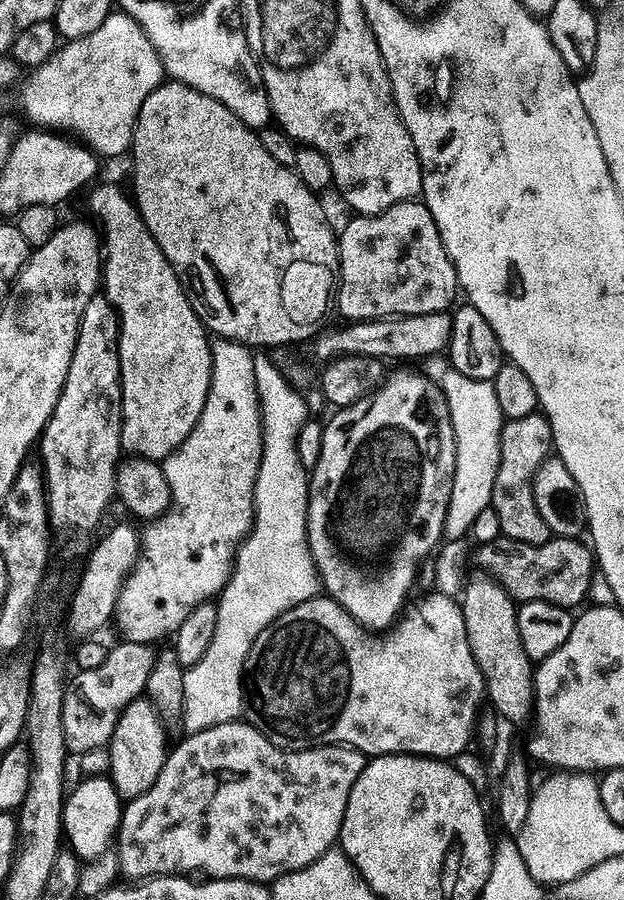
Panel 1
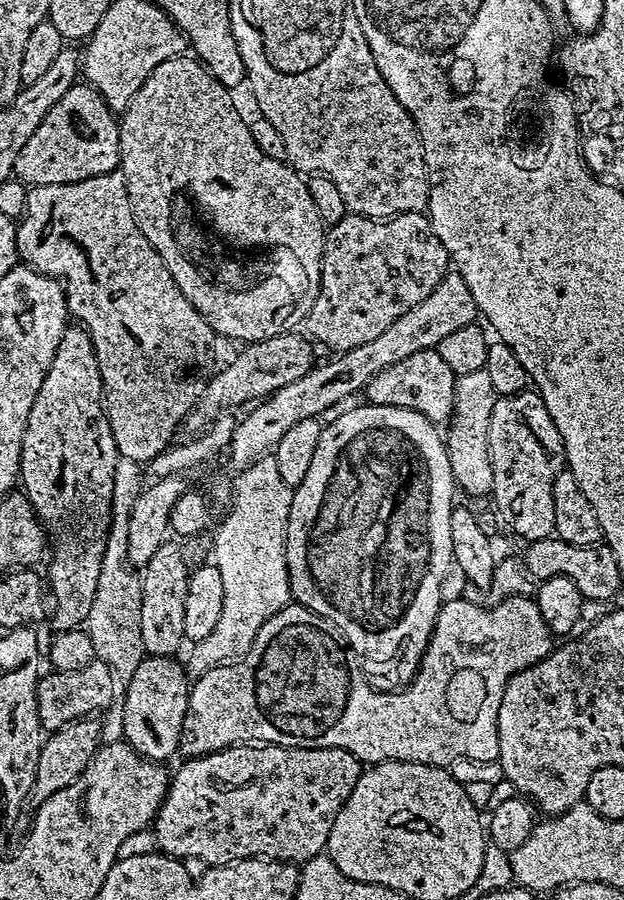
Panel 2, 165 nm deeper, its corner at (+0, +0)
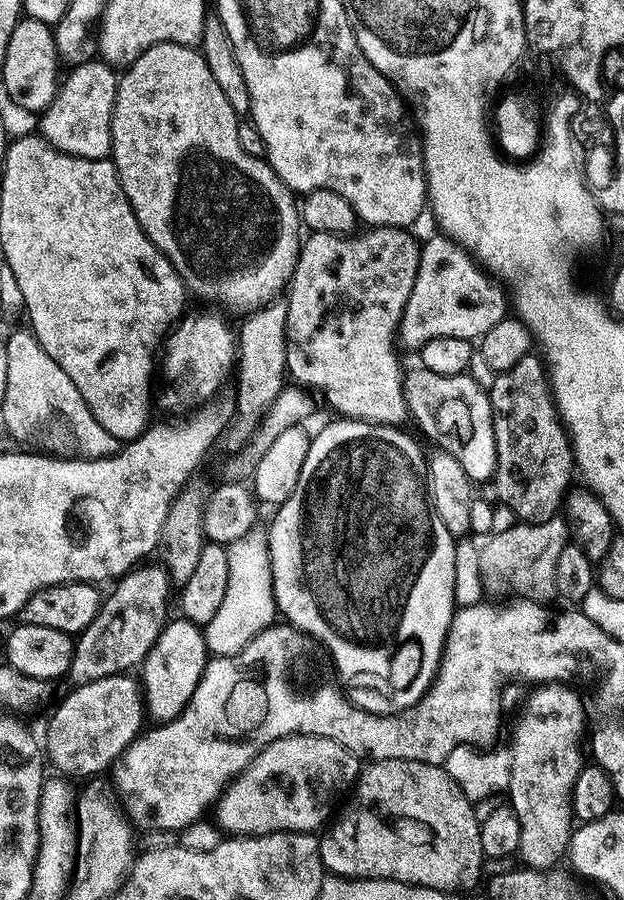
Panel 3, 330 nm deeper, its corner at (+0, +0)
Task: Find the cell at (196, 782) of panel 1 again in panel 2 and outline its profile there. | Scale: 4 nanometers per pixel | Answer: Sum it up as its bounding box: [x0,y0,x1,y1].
[150,742,362,866]

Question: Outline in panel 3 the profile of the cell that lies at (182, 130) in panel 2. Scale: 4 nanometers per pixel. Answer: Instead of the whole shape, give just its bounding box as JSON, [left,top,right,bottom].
[110,42,302,313]

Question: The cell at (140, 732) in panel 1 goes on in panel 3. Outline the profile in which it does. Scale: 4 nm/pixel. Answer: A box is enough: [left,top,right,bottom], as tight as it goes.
[142,618,210,722]

